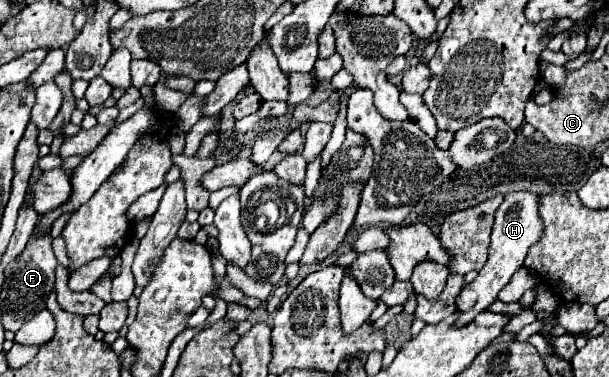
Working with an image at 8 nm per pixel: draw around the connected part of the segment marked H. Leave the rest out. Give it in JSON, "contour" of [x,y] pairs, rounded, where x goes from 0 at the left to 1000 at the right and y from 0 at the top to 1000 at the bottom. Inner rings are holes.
{"contour":[[[847,507],[847,512],[834,512],[834,523],[828,523],[824,544],[814,560],[811,576],[811,602],[808,602],[808,645],[805,645],[805,666],[801,666],[801,692],[798,703],[788,714],[785,735],[762,756],[762,767],[755,772],[755,782],[749,788],[749,825],[759,830],[755,846],[745,857],[749,867],[762,867],[772,862],[775,846],[798,825],[818,788],[818,772],[837,745],[837,735],[860,703],[867,655],[874,645],[880,645],[887,634],[887,576],[880,565],[880,517],[867,512],[867,507]]]}

